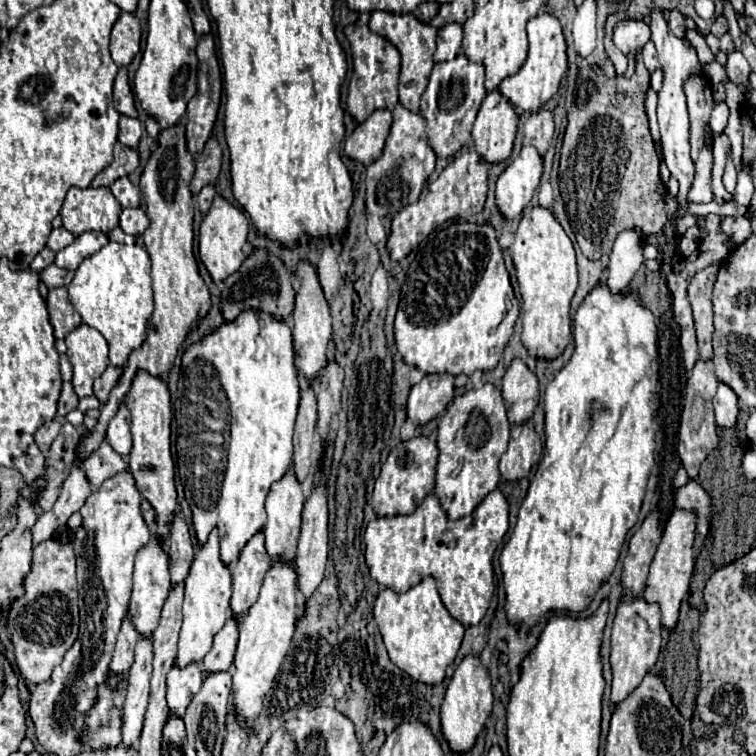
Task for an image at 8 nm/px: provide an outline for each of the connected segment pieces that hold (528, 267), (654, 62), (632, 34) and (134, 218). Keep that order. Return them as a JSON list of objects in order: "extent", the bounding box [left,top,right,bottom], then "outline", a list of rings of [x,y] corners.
[{"extent":[509,205,577,359],"outline":[[[535,205],[529,211],[529,219],[519,221],[515,241],[509,249],[523,299],[521,341],[525,343],[527,351],[533,351],[533,355],[545,355],[545,359],[553,359],[553,355],[561,355],[571,339],[569,303],[577,289],[575,247],[555,215],[549,209]]]},{"extent":[643,41,659,73],"outline":[[[649,41],[649,43],[643,47],[643,61],[645,61],[645,67],[649,69],[649,73],[653,73],[653,71],[659,67],[659,59],[657,59],[657,51],[655,51],[653,41]]]},{"extent":[613,19,649,55],"outline":[[[625,19],[617,21],[613,29],[613,43],[627,55],[631,51],[637,51],[649,41],[649,25],[641,19]]]},{"extent":[119,207,149,235],"outline":[[[137,207],[137,209],[123,209],[119,219],[121,219],[119,221],[121,229],[125,233],[129,233],[129,235],[141,235],[149,227],[149,217],[147,217],[147,213],[141,207]]]}]

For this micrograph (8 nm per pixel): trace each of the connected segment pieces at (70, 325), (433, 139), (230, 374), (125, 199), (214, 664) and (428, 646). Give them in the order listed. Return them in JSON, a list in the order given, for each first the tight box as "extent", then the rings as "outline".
[{"extent":[47,287,81,339],"outline":[[[57,287],[49,291],[47,309],[49,309],[49,321],[53,323],[57,339],[65,339],[75,327],[81,325],[81,315],[77,315],[77,311],[73,309],[65,287]]]},{"extent":[421,53,485,157],"outline":[[[459,53],[453,61],[435,63],[429,85],[421,97],[421,115],[427,119],[427,137],[431,149],[439,157],[455,155],[463,145],[471,143],[471,129],[483,101],[485,67]]]},{"extent":[177,311,301,565],"outline":[[[243,311],[237,321],[223,323],[219,331],[203,337],[183,353],[177,415],[177,469],[193,513],[197,543],[207,543],[209,533],[219,529],[221,561],[225,565],[237,561],[245,543],[263,531],[267,523],[263,509],[265,499],[271,485],[289,471],[293,461],[293,429],[297,403],[301,399],[293,359],[291,329],[271,315],[255,311]]]},{"extent":[109,177,141,207],"outline":[[[121,177],[109,187],[115,195],[115,199],[121,203],[121,207],[137,207],[141,203],[141,193],[139,187],[135,187],[129,177]]]},{"extent":[203,619,237,677],"outline":[[[229,619],[225,627],[215,635],[213,649],[203,659],[203,677],[229,671],[237,647],[237,619]]]},{"extent":[375,577,465,683],"outline":[[[433,577],[421,579],[405,593],[383,587],[375,599],[375,621],[379,625],[389,657],[393,663],[397,663],[397,667],[423,683],[443,681],[447,665],[453,663],[459,651],[465,629],[445,609]]]}]

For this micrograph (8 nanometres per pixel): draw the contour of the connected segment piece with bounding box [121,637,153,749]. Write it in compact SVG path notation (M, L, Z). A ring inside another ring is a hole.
M141 637L135 647L135 663L127 677L127 695L123 701L123 727L121 727L121 745L125 749L131 749L135 741L139 741L143 719L145 719L145 707L149 701L149 671L151 671L151 639Z

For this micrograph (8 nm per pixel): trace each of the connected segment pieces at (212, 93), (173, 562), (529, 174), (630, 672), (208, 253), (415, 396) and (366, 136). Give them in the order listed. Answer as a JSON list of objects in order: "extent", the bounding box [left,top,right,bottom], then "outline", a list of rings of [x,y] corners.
[{"extent":[185,35,223,155],"outline":[[[203,35],[197,45],[197,57],[199,57],[199,77],[197,77],[197,95],[189,101],[187,113],[185,113],[185,135],[187,135],[187,149],[191,155],[197,155],[203,151],[207,139],[211,137],[213,123],[217,118],[217,113],[221,104],[223,82],[221,71],[219,71],[219,61],[215,55],[215,43],[211,35]]]},{"extent":[167,511,193,587],"outline":[[[177,511],[171,523],[171,533],[167,537],[167,557],[169,557],[171,585],[175,587],[177,583],[185,581],[191,567],[191,559],[193,559],[193,543],[191,543],[189,529],[183,521],[181,511]]]},{"extent":[497,145,543,217],"outline":[[[523,145],[521,155],[507,165],[507,169],[497,179],[497,207],[507,217],[517,217],[523,207],[531,201],[539,179],[543,175],[543,157],[533,145]]]},{"extent":[611,599,661,707],"outline":[[[623,599],[617,609],[617,617],[611,633],[611,671],[613,671],[613,687],[611,687],[611,705],[617,707],[623,699],[627,699],[643,681],[643,677],[655,667],[661,649],[661,621],[659,607],[645,603],[639,599]]]},{"extent":[199,197,249,283],"outline":[[[215,197],[209,213],[205,215],[205,219],[201,223],[201,233],[199,233],[199,259],[203,261],[203,265],[207,267],[211,279],[215,283],[225,281],[245,261],[243,247],[247,243],[247,229],[249,229],[249,223],[247,223],[243,211],[235,209],[225,199]]]},{"extent":[407,373,455,425],"outline":[[[427,373],[417,385],[411,387],[407,401],[407,417],[413,423],[423,425],[445,411],[453,399],[455,375],[451,373]]]},{"extent":[343,109,391,165],"outline":[[[377,109],[373,111],[363,123],[355,127],[351,137],[345,141],[343,151],[347,157],[369,165],[375,159],[381,157],[385,139],[389,135],[391,127],[391,111],[389,109]]]}]

